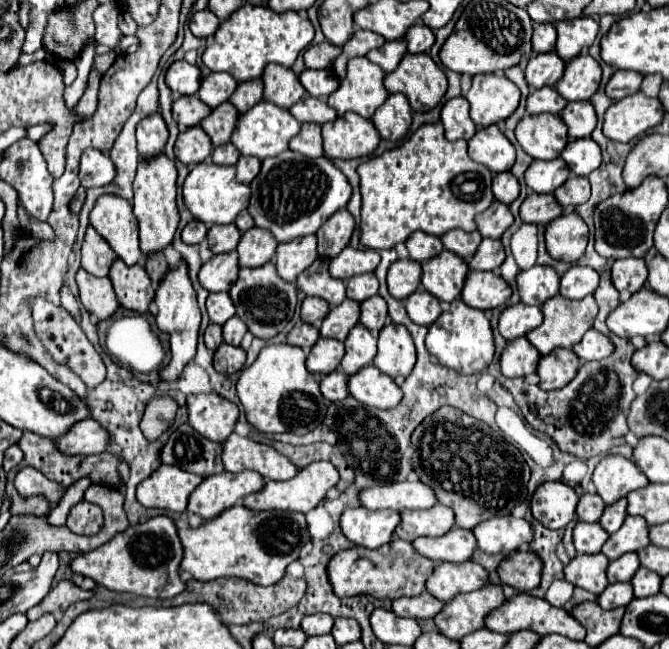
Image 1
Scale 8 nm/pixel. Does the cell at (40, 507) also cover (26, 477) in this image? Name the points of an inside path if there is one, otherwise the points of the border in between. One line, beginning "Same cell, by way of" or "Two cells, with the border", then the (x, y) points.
Two cells, with the border (17, 470), (14, 479), (17, 493), (23, 499), (28, 499), (32, 496), (43, 496), (48, 500), (51, 511)

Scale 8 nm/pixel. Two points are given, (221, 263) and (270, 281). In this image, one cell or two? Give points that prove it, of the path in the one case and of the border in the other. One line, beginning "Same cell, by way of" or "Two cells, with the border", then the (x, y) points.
Two cells, with the border (228, 292), (230, 291), (232, 284), (236, 282), (237, 275), (239, 274), (241, 267)

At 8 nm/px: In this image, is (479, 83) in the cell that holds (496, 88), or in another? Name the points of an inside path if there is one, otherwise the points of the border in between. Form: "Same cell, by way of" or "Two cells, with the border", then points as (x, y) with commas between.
Same cell, by way of (485, 78)

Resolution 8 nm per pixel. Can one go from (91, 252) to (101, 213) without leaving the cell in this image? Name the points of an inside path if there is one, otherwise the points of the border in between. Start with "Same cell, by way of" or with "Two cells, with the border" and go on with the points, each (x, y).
Two cells, with the border (89, 225), (92, 225), (106, 239), (106, 242), (108, 242), (108, 244), (112, 247), (112, 250), (114, 250), (114, 252), (117, 254), (117, 257)

